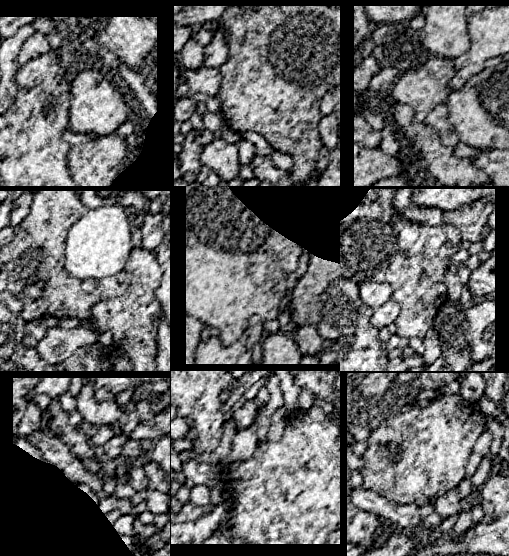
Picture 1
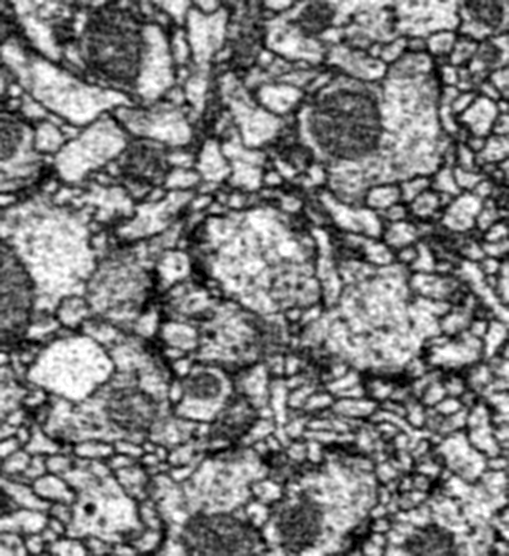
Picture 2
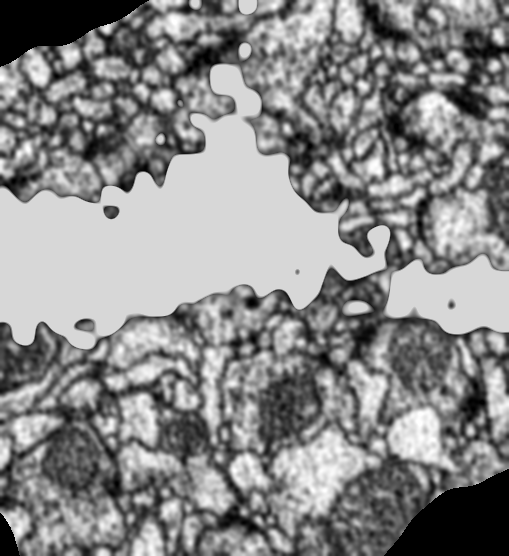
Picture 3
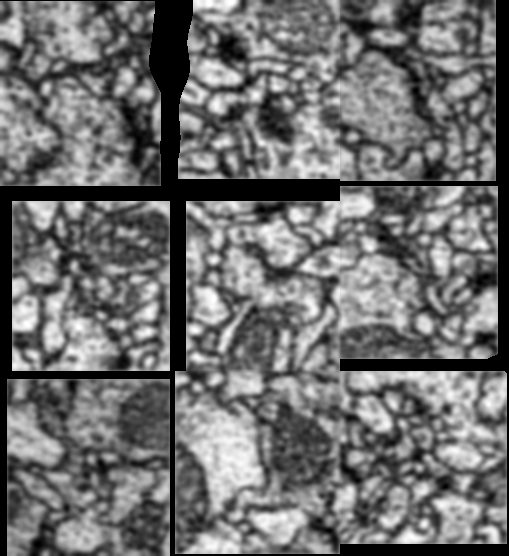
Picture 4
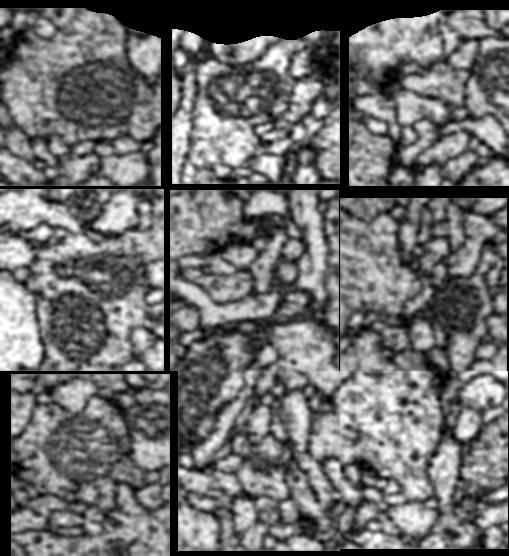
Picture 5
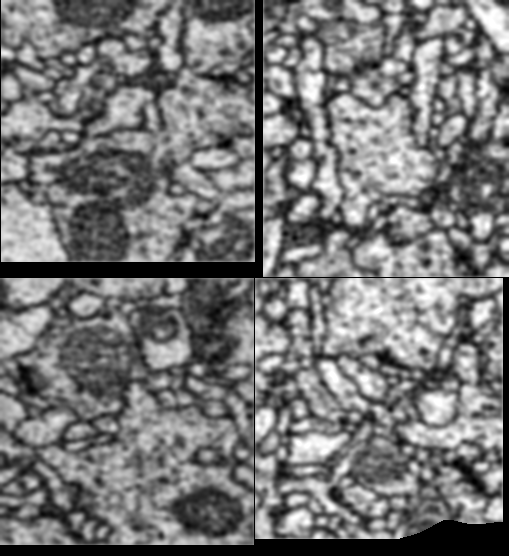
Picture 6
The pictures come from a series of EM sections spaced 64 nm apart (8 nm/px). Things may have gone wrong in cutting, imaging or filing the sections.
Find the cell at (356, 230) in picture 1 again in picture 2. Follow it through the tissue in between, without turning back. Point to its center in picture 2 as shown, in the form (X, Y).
(207, 537)

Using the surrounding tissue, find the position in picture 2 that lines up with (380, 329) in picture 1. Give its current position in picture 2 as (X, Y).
(276, 484)

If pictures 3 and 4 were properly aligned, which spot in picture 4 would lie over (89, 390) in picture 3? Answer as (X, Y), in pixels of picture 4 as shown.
(56, 283)

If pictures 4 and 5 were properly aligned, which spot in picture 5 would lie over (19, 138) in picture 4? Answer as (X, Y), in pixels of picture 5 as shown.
(330, 371)

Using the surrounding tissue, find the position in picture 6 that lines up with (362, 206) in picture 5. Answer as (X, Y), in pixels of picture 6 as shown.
(374, 93)

